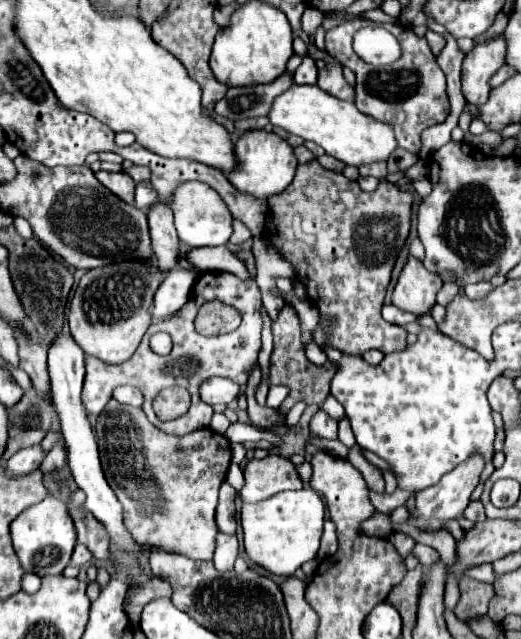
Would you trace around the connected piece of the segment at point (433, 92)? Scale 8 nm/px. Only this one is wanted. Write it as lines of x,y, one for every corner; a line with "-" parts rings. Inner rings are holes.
354,20
340,26
334,26
326,32
326,52
334,56
342,66
348,66
356,74
356,98
354,104
360,108
360,112
366,112
374,116
376,120
382,120
394,128
396,140
400,148
406,148
408,152
418,152
422,148
420,134
422,130
440,124
450,114
450,102
446,96
446,78
440,70
434,54
428,48
428,42
424,38
418,38
412,28
402,24
386,24
386,30
392,32
402,48
402,56
388,66
370,66
364,62
354,50
352,50
352,36
354,32
372,22

